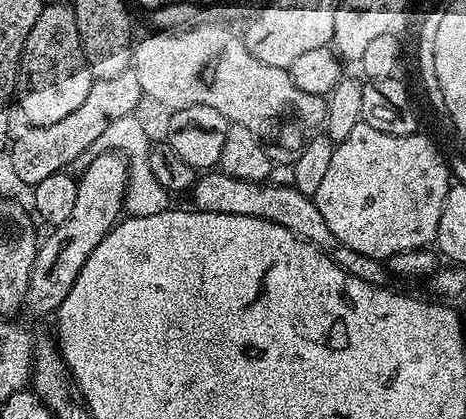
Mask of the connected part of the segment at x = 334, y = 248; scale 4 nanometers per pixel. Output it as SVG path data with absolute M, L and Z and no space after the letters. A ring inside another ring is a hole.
M207 171L196 176L195 186L189 191L190 208L199 210L200 213L224 213L225 215L249 215L257 219L265 219L293 231L302 241L308 241L315 245L341 267L349 275L357 279L365 279L370 285L383 285L384 262L373 259L367 255L361 255L361 251L353 251L329 231L325 219L321 219L321 211L317 211L314 197L306 197L301 191L297 191L294 184L271 185L261 181L246 181L245 179L233 179L231 175L222 171Z

